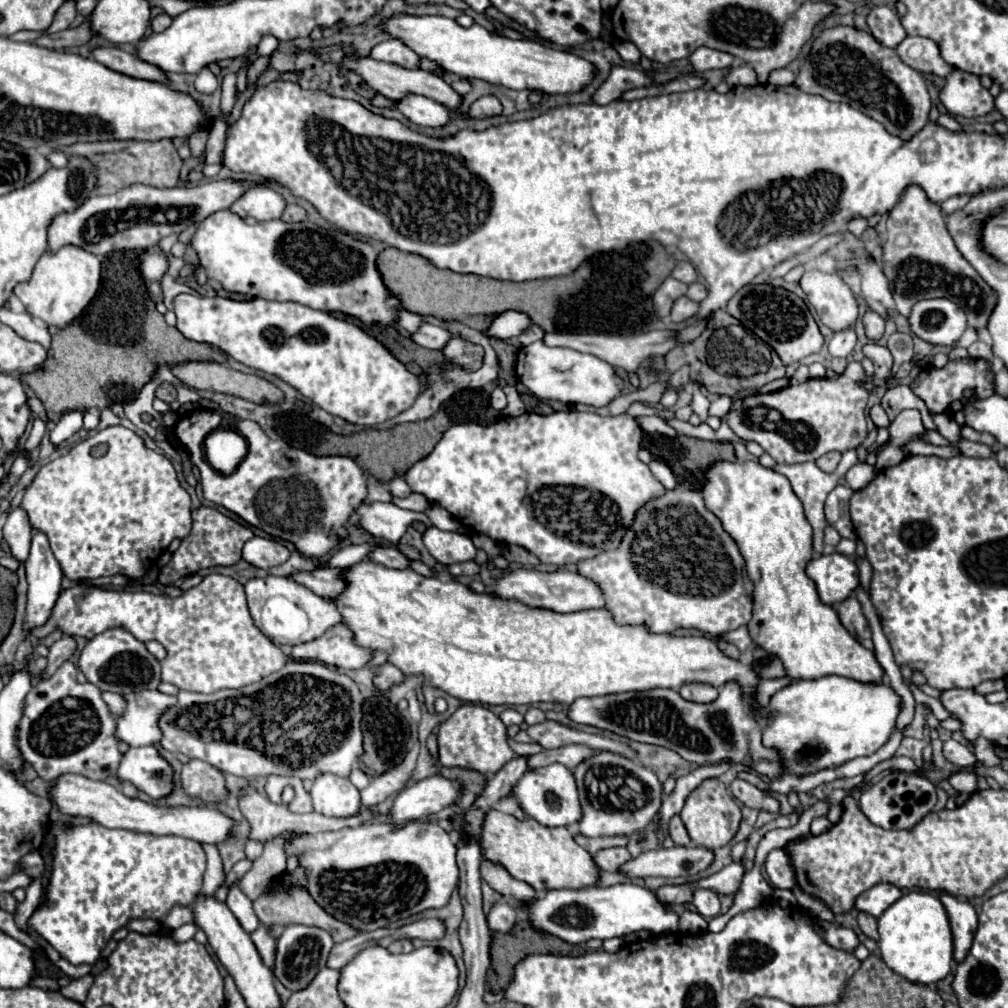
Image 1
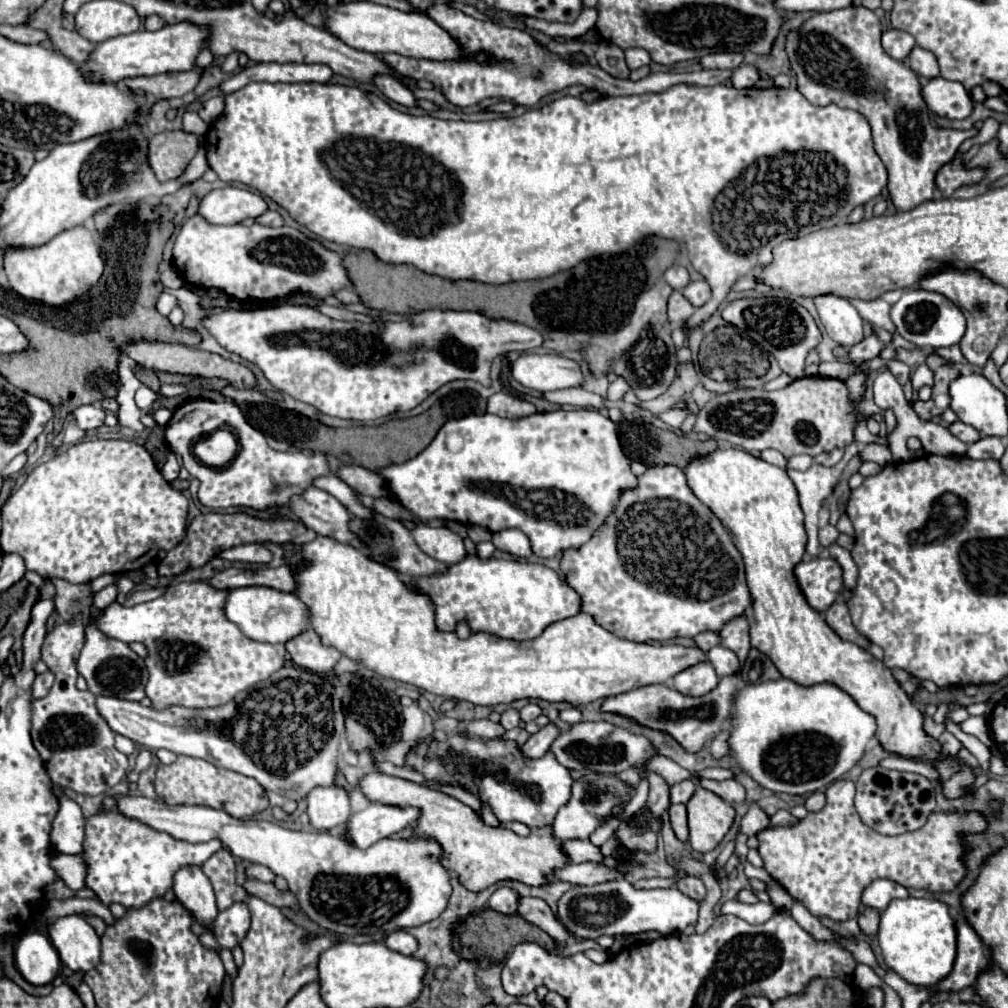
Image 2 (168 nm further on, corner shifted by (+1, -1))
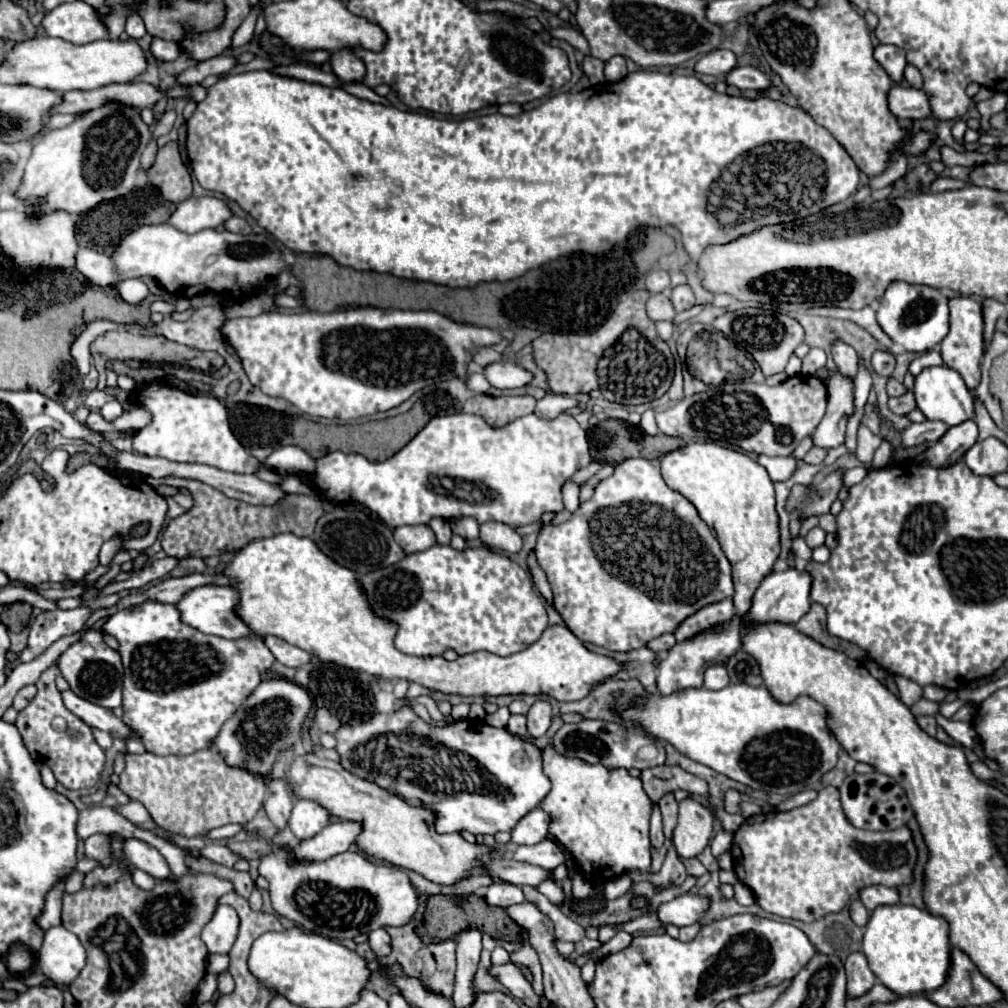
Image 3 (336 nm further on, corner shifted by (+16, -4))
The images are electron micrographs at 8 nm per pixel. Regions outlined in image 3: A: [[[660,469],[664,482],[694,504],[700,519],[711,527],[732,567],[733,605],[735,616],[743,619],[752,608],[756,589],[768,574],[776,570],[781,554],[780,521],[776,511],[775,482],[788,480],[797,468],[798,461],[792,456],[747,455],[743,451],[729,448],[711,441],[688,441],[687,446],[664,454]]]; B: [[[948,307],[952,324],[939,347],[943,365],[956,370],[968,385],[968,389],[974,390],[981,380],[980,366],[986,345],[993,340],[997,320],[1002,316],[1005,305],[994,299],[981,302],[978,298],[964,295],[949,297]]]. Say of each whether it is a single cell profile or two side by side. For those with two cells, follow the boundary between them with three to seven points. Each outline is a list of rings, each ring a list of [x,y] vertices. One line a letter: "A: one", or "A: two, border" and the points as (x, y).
A: two, border (755, 456), (765, 470), (773, 483)
B: two, border (982, 302), (984, 327), (982, 338), (986, 344)

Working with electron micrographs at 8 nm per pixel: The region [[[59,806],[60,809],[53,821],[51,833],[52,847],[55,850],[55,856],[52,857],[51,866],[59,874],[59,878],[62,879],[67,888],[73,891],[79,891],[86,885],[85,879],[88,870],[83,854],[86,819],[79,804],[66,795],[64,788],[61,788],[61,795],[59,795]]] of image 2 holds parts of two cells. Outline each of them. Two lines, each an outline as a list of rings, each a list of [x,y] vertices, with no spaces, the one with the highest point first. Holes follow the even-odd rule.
[[[61,788],[60,809],[53,821],[51,841],[55,853],[65,855],[83,854],[86,819],[76,801],[66,795]]]
[[[55,853],[51,866],[59,874],[59,878],[62,879],[67,888],[79,891],[86,885],[88,867],[86,860],[84,860],[84,854],[73,856]]]

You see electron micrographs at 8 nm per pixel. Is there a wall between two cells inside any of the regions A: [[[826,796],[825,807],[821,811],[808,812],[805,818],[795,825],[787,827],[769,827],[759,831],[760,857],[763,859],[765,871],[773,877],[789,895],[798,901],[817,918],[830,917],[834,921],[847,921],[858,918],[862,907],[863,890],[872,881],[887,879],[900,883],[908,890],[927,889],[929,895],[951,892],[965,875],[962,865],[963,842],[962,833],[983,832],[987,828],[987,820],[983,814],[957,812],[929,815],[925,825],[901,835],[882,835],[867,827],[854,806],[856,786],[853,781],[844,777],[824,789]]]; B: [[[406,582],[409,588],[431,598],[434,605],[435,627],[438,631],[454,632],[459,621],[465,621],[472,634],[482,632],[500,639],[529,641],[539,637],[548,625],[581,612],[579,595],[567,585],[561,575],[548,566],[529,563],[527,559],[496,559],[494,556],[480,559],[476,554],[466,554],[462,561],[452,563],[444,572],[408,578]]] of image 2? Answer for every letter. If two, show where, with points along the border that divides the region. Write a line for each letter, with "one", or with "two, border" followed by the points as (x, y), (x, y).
A: one
B: one

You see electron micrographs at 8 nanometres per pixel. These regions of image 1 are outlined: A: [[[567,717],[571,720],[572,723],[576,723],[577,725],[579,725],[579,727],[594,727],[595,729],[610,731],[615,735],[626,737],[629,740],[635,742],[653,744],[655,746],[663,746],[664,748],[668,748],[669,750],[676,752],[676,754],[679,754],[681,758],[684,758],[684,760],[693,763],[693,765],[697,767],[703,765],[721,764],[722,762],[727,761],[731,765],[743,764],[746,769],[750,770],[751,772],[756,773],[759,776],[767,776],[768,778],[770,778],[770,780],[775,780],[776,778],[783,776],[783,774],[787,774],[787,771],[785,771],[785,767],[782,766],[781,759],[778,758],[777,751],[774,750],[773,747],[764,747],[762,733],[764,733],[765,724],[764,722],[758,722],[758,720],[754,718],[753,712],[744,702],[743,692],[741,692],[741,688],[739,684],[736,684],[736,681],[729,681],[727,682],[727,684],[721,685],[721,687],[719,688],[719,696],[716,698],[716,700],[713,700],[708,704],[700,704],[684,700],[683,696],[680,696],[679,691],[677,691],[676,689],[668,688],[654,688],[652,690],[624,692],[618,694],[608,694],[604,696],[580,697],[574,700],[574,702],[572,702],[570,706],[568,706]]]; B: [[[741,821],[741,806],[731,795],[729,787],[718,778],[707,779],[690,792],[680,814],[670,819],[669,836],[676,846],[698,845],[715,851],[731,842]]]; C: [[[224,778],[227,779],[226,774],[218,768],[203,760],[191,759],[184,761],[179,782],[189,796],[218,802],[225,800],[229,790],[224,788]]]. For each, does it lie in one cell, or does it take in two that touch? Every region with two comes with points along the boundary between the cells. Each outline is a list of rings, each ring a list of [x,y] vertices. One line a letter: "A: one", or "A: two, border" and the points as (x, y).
A: one
B: two, border (679, 815), (686, 830), (693, 844)
C: one

